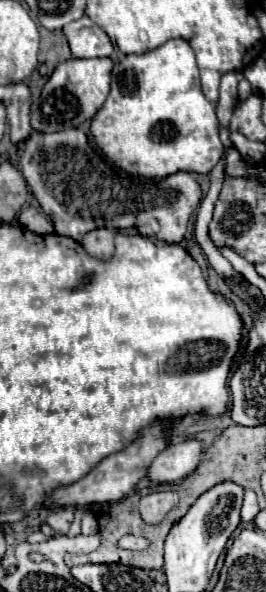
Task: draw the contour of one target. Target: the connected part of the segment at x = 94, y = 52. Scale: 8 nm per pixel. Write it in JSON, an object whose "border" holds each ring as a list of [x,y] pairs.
{"border":[[[88,16],[64,26],[64,36],[74,58],[108,58],[112,42],[108,34]]]}

